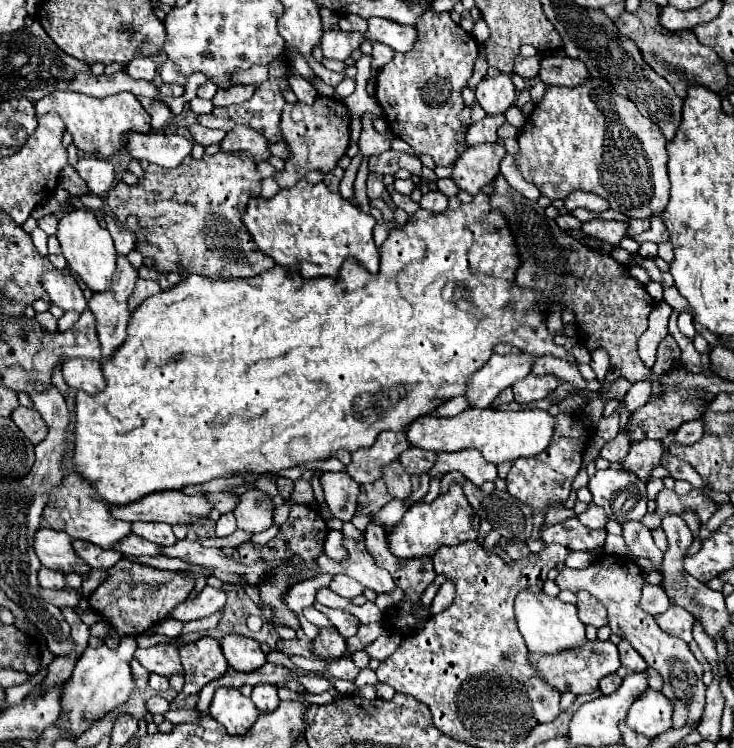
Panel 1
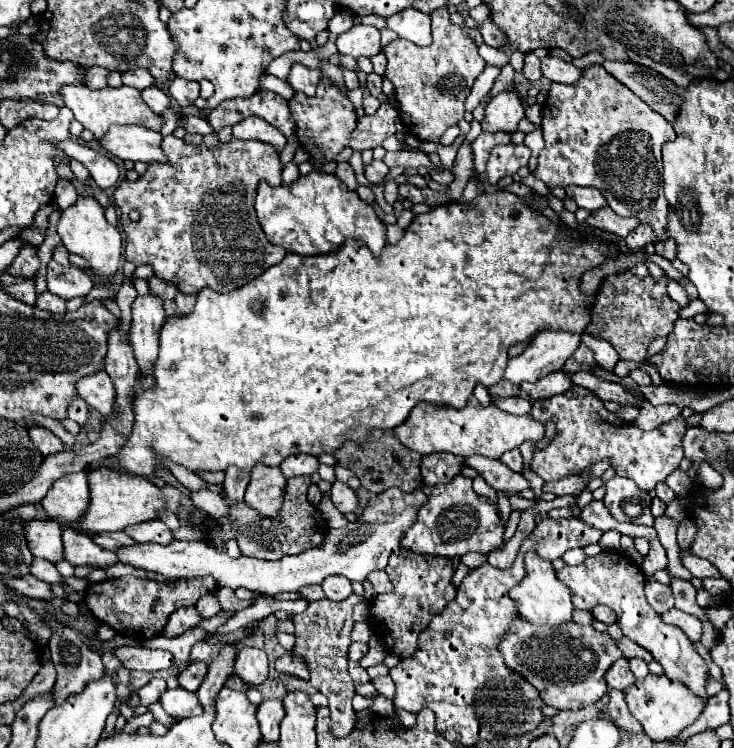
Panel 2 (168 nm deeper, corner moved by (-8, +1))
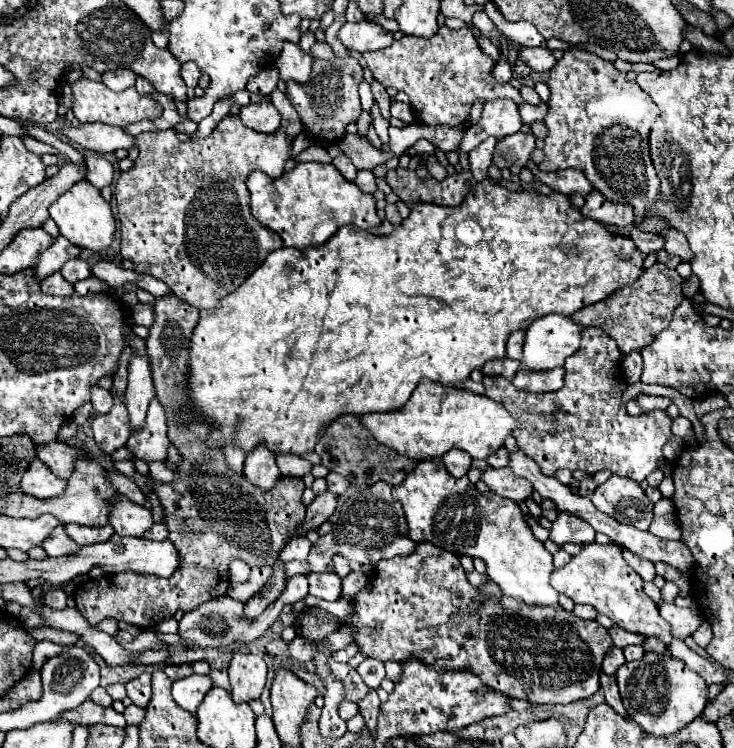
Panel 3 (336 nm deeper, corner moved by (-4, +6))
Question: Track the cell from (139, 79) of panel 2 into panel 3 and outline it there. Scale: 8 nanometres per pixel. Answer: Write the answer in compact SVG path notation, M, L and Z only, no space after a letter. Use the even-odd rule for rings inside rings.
M113 69L113 71L105 71L103 73L103 83L113 89L113 91L123 91L135 85L137 75L129 69Z

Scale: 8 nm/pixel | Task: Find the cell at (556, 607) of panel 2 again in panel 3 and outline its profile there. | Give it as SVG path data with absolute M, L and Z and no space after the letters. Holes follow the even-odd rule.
M439 459L421 461L399 487L393 487L393 497L403 505L411 541L429 541L441 549L449 549L455 555L481 557L487 563L487 577L499 585L503 595L525 601L527 605L559 605L559 593L549 583L549 575L553 571L553 557L543 547L543 543L533 537L515 501L509 501L493 491L479 493L467 477L455 479L453 475L445 473L445 467L439 463Z

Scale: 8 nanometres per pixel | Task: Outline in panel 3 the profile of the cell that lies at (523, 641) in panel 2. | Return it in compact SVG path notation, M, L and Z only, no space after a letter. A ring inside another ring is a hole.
M417 543L415 551L411 555L397 555L397 557L391 559L382 559L375 565L375 571L373 571L373 575L369 579L369 585L365 589L361 589L357 593L357 597L353 599L353 605L355 605L353 615L343 619L343 623L353 623L357 627L355 643L359 645L359 651L363 651L369 657L375 657L379 661L393 659L393 661L401 663L401 661L409 659L411 655L415 655L415 657L423 659L425 663L431 663L437 669L463 669L463 667L469 667L477 675L481 675L485 685L489 685L495 691L503 691L503 693L507 693L513 699L527 699L531 703L573 703L573 701L579 701L579 699L587 699L587 697L591 697L593 693L599 691L599 687L601 687L599 685L601 663L603 663L605 653L613 647L609 631L603 625L599 625L597 621L583 621L577 615L567 613L561 605L557 605L557 607L537 607L537 605L533 605L531 607L531 605L525 605L523 601L513 599L513 597L501 595L501 597L495 597L495 599L493 597L485 597L485 601L481 601L479 609L471 609L475 599L477 599L477 589L467 581L465 571L463 571L457 555L453 555L453 553L449 553L449 551L441 549L441 547L429 545L429 543Z

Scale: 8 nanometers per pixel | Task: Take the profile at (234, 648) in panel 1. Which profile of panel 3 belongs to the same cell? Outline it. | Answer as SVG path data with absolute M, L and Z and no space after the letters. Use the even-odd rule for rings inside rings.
M233 653L229 663L229 679L233 701L247 703L261 695L267 683L267 665L259 655Z

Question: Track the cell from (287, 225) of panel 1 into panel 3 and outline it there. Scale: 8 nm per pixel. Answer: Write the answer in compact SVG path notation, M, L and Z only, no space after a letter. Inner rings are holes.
M297 163L295 169L277 179L263 171L253 171L247 177L247 189L251 191L253 217L267 229L279 233L287 247L319 247L343 225L373 231L381 223L375 213L373 195L367 195L355 183L349 183L331 163Z

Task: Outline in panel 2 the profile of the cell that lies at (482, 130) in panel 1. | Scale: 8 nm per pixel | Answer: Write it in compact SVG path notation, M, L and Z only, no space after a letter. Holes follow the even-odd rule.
M505 132L497 134L479 134L479 138L473 142L473 154L475 154L475 170L479 174L485 174L485 164L489 158L489 152L497 144L509 144L511 136Z

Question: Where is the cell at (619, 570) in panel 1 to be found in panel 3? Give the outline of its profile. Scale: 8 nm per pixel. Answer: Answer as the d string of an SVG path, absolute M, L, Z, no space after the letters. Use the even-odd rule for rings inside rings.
M583 545L583 551L579 555L571 557L565 567L551 573L551 585L559 593L571 597L575 603L595 607L597 613L607 615L621 629L643 637L657 637L665 643L667 649L671 647L671 625L663 617L659 617L657 605L643 593L643 579L633 571L633 567L627 565L619 545Z

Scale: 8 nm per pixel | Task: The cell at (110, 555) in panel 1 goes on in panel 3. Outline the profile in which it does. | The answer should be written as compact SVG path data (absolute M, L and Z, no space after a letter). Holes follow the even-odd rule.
M55 527L53 533L45 539L43 549L47 551L49 557L61 557L61 555L73 555L73 553L77 553L77 551L81 549L81 545L75 543L75 541L67 535L65 527Z

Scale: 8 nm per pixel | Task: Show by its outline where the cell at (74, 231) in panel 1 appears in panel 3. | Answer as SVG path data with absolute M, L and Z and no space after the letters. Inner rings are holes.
M79 181L71 189L67 189L63 195L59 195L51 207L49 215L57 223L61 235L69 239L73 245L81 249L89 249L93 253L101 253L111 247L113 243L113 233L115 233L115 217L111 213L109 203L103 201L101 193L89 183L89 181Z

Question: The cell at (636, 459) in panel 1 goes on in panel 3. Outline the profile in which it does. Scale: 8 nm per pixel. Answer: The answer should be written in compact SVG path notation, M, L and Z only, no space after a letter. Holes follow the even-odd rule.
M585 327L581 331L581 349L567 357L565 361L565 385L555 393L535 395L515 389L507 379L503 377L485 377L483 385L487 389L487 397L505 405L513 417L521 421L521 427L513 431L513 437L517 439L517 447L531 457L545 475L553 477L557 469L567 467L571 471L581 469L585 473L597 473L597 471L611 471L613 475L629 477L637 483L643 483L649 473L659 469L663 463L663 445L669 441L671 433L671 417L667 411L653 411L647 415L631 417L625 407L621 405L621 395L627 387L621 368L622 353L617 349L617 343L605 335L603 329L597 327Z

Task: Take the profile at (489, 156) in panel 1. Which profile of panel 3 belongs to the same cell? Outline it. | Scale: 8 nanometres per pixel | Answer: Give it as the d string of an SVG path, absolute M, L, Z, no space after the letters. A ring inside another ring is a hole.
M515 133L505 139L497 141L495 153L493 153L493 165L499 169L511 167L511 165L527 165L531 151L535 149L535 135L533 133Z

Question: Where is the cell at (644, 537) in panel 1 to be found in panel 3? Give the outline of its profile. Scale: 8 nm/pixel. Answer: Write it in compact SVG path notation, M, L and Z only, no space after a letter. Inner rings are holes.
M669 515L669 517L655 517L651 527L649 527L649 533L653 533L659 539L681 539L679 521L673 515ZM661 525L669 525L669 527L661 527Z

